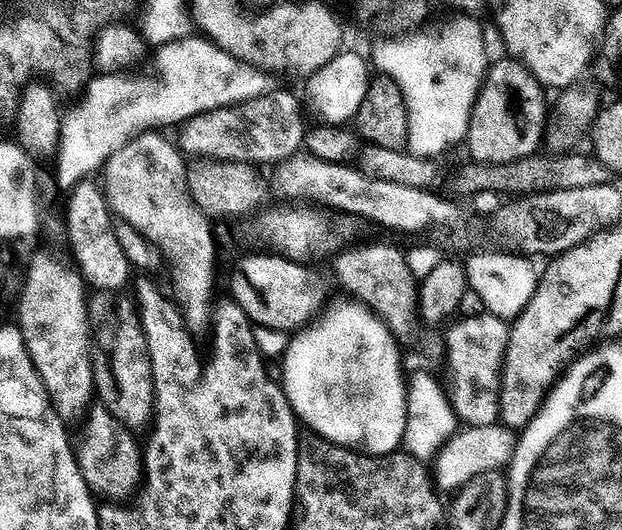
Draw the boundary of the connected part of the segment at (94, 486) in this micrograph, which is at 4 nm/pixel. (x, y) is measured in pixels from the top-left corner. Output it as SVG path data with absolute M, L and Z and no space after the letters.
M93 404L88 413L86 437L77 452L77 464L89 490L95 494L106 493L114 503L128 503L135 494L141 492L146 477L143 452L138 447L135 434L123 429L113 412L100 405Z

